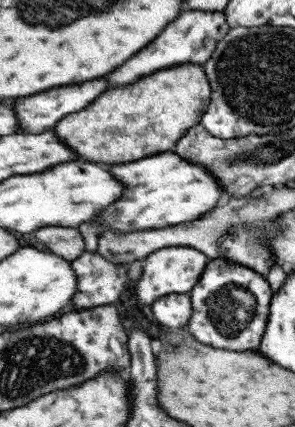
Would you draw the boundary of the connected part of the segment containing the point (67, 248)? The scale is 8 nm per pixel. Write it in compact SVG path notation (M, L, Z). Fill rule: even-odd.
M62 226L43 227L32 232L49 251L68 261L80 257L85 251L84 238L78 228Z

